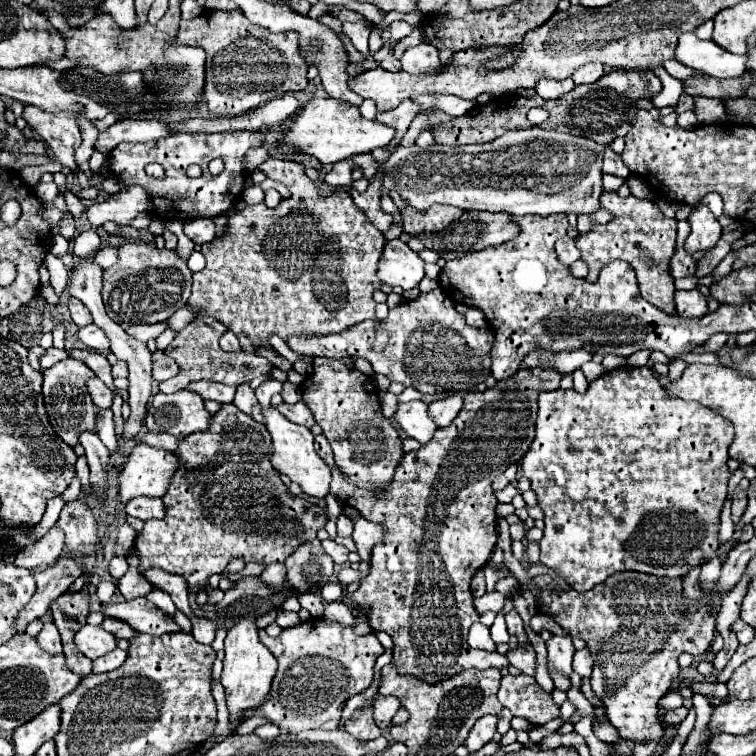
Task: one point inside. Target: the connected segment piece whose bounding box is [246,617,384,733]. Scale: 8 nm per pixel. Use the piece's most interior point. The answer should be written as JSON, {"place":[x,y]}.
{"place":[322,665]}

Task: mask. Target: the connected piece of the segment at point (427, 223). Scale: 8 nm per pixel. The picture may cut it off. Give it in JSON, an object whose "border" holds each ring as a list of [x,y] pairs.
{"border":[[[440,203],[432,205],[428,211],[416,211],[414,207],[402,207],[402,205],[400,209],[404,209],[404,231],[408,235],[442,231],[448,223],[458,221],[462,215],[462,209]]]}

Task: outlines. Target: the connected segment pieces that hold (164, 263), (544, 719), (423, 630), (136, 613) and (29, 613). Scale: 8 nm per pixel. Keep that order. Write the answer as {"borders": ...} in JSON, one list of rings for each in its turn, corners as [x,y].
{"borders":[[[[124,243],[118,247],[118,261],[104,271],[102,299],[106,313],[122,329],[136,323],[162,323],[186,305],[190,297],[192,273],[174,251],[156,249],[144,243]]],[[[504,675],[498,699],[506,709],[512,711],[512,715],[522,715],[534,725],[548,723],[560,715],[560,709],[552,701],[552,695],[542,691],[536,679],[530,675]]],[[[530,353],[516,371],[514,377],[506,381],[498,381],[496,387],[484,393],[466,393],[464,407],[452,425],[444,429],[436,429],[434,437],[422,445],[418,451],[404,453],[398,467],[396,477],[390,485],[376,493],[372,489],[360,489],[346,479],[346,475],[338,469],[332,457],[330,443],[324,435],[318,435],[314,441],[316,453],[326,461],[332,471],[330,493],[336,495],[344,505],[354,507],[362,517],[370,521],[378,521],[386,525],[386,537],[372,549],[370,557],[370,573],[360,581],[356,593],[352,593],[354,607],[362,609],[370,621],[372,629],[386,631],[394,641],[394,665],[398,671],[406,671],[408,675],[418,675],[418,679],[426,679],[430,683],[438,683],[438,679],[446,679],[464,669],[488,669],[488,667],[508,667],[506,655],[488,653],[480,649],[472,649],[468,645],[468,629],[474,621],[478,621],[478,613],[472,605],[472,575],[486,565],[496,545],[496,505],[498,499],[490,489],[490,483],[498,473],[504,473],[508,465],[518,463],[528,451],[534,439],[534,419],[536,419],[536,399],[542,391],[558,389],[562,375],[558,375],[552,367],[552,353]]],[[[134,599],[134,601],[122,601],[106,605],[102,611],[106,617],[120,619],[128,623],[138,633],[150,633],[150,635],[162,635],[166,631],[180,631],[172,617],[158,611],[152,603],[146,599]]],[[[60,557],[56,565],[42,571],[32,571],[32,575],[36,579],[38,591],[14,619],[16,635],[22,635],[30,621],[40,619],[44,613],[48,613],[52,601],[60,597],[82,575],[82,565],[72,557]]]]}

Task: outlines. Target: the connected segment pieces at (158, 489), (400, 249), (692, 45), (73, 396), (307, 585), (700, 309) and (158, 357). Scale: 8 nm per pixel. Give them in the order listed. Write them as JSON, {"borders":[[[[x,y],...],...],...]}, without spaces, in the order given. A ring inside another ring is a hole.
{"borders":[[[[136,445],[118,473],[118,501],[128,503],[138,495],[162,497],[176,467],[176,455],[164,449]]],[[[392,239],[378,261],[378,279],[390,287],[412,289],[424,279],[424,261],[404,241]]],[[[682,33],[676,47],[676,59],[710,77],[730,79],[746,73],[748,55],[734,55],[714,41],[702,41],[694,33]]],[[[64,359],[56,365],[52,365],[50,369],[44,371],[44,385],[42,385],[42,395],[44,395],[44,403],[46,403],[46,411],[50,415],[50,423],[54,427],[54,431],[60,435],[60,439],[64,439],[64,443],[68,443],[70,447],[74,447],[78,443],[78,435],[82,431],[96,431],[96,413],[98,407],[90,401],[88,389],[86,389],[86,379],[90,379],[94,373],[76,359]]],[[[320,539],[304,543],[286,561],[286,579],[292,583],[294,591],[306,593],[320,587],[332,577],[334,561],[324,553]]],[[[676,291],[676,311],[680,317],[702,317],[708,313],[708,299],[698,291]]],[[[162,351],[152,353],[152,377],[156,381],[166,381],[176,373],[178,373],[178,365],[168,355],[164,355]]]]}

